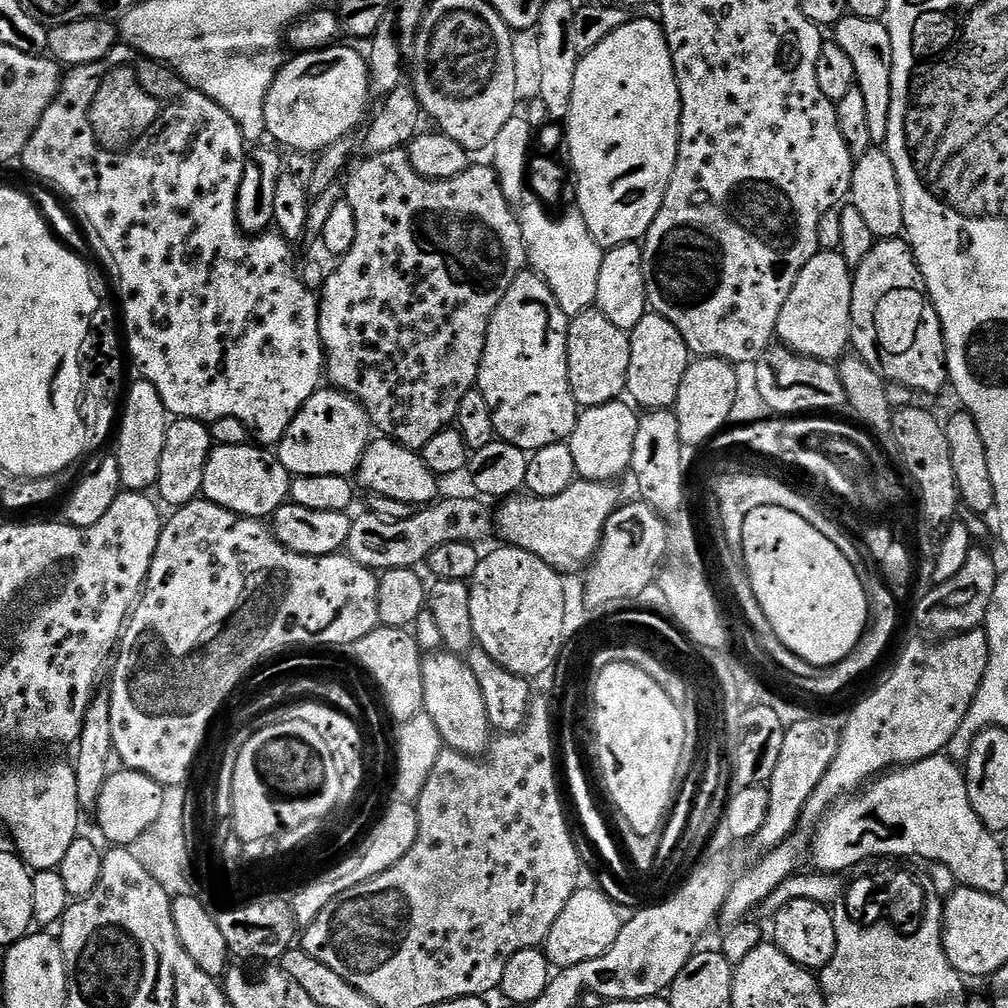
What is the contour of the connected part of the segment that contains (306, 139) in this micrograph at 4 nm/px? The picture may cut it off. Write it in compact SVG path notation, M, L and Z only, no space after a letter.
M320 48L317 52L301 52L293 55L274 78L264 99L264 131L277 140L277 145L285 144L292 152L319 154L334 142L353 135L356 127L366 120L364 111L370 101L370 81L368 62L352 48Z

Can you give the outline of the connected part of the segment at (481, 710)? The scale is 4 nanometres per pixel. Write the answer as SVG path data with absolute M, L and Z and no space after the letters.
M447 650L424 656L422 666L422 690L424 691L424 711L434 718L434 726L438 726L441 741L451 751L460 752L463 756L479 758L488 750L490 743L490 725L486 714L486 702L482 702L482 689L478 687L478 678L474 678L474 670L461 657L453 656Z

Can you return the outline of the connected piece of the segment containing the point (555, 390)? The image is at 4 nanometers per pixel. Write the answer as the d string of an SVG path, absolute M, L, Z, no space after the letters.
M531 270L514 278L510 290L506 290L502 302L498 302L498 310L494 310L490 318L478 390L492 411L496 436L529 454L542 450L542 446L565 443L576 425L578 405L570 390L566 358L569 319L562 306L558 306L558 298L554 298L550 286Z

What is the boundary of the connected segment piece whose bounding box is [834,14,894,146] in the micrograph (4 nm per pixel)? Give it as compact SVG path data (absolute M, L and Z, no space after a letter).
M846 14L834 25L834 32L836 32L834 43L842 46L850 62L854 62L856 87L862 90L862 98L866 102L866 119L870 125L870 138L873 145L887 145L890 126L890 82L894 58L888 25L883 19L867 20Z

